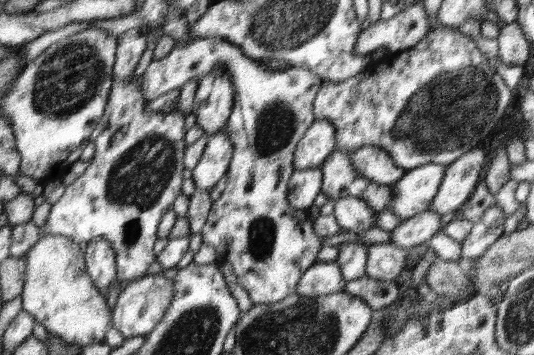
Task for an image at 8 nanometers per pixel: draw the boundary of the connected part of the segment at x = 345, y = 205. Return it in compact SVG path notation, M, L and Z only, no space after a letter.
M347 196L335 202L333 216L343 230L360 232L375 226L376 211L364 199Z

